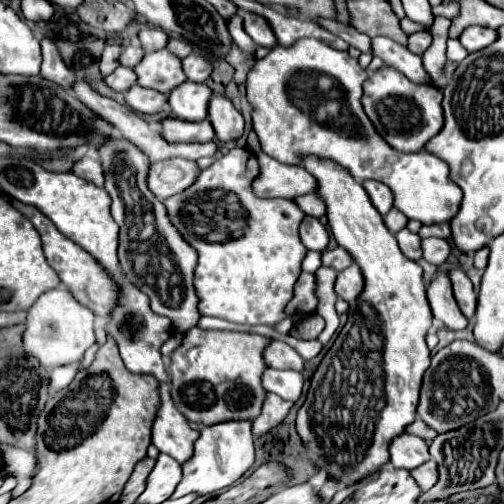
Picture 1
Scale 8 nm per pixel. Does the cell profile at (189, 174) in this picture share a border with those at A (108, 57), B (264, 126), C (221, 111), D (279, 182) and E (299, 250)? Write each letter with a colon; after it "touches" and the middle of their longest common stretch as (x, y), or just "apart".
A: apart
B: apart
C: apart
D: apart
E: touches (183, 190)

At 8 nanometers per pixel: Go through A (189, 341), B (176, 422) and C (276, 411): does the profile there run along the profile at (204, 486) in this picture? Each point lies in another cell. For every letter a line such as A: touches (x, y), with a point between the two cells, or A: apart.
A: touches (227, 420)
B: touches (193, 449)
C: touches (251, 430)

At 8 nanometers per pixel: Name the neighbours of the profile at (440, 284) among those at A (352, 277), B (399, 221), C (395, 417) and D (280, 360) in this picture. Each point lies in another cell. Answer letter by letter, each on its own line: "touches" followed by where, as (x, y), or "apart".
A: apart
B: apart
C: touches (429, 303)
D: apart

